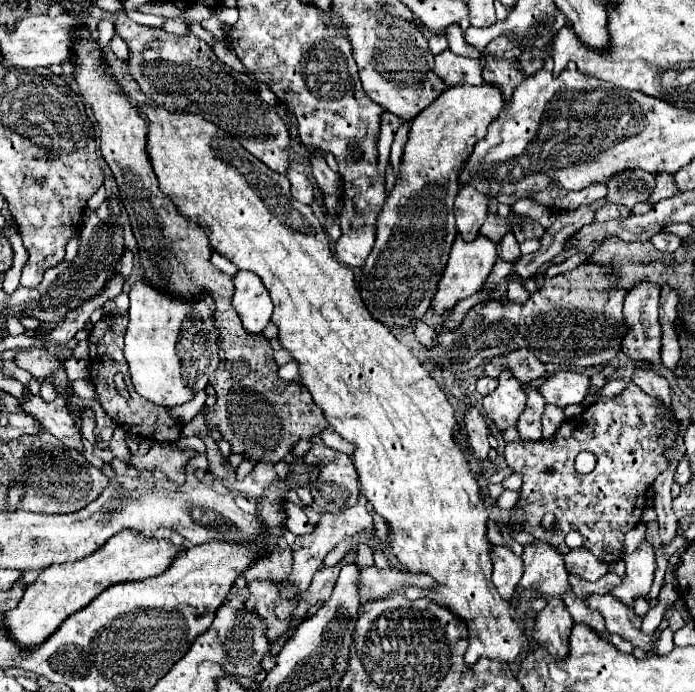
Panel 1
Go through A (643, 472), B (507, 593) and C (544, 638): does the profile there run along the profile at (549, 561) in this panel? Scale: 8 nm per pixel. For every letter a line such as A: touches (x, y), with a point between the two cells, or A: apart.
A: touches (552, 545)
B: touches (521, 577)
C: touches (553, 596)

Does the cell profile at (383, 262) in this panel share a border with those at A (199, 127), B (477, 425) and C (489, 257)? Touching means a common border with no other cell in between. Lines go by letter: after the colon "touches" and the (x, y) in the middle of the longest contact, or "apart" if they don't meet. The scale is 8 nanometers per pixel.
A: touches (370, 312)
B: apart
C: touches (442, 272)

